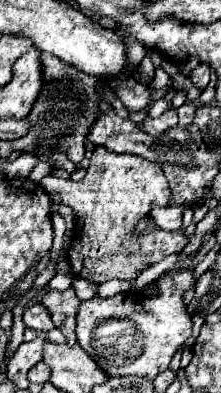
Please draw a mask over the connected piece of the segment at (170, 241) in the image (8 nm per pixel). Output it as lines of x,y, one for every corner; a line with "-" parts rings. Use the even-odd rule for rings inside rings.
97,146
91,156
91,166
81,182
57,178
50,174
41,180
45,192
57,192
63,204
69,204
77,214
77,228
67,250
67,262
77,278
103,284
111,278
135,280
147,266
163,260
169,254
179,254
187,246
182,230
163,231
147,227
146,236
135,236
135,224
147,218
153,206
169,206
171,192
159,164
133,154
113,154

